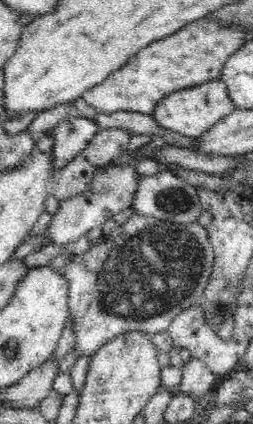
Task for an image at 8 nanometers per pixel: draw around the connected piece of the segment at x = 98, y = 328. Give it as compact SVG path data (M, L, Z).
M136 212L129 218L129 220L127 220L127 222L125 222L125 224L118 224L112 234L102 236L99 241L89 247L87 252L81 254L81 256L71 256L66 265L60 270L69 286L69 322L72 321L74 323L74 331L77 336L73 349L78 350L79 356L87 357L93 354L97 348L101 348L101 346L104 346L107 342L114 340L121 334L141 332L153 337L168 331L171 327L171 322L173 322L178 314L188 310L191 306L198 306L198 303L208 286L212 267L214 266L214 260L215 254L213 252L211 241L209 240L208 227L204 227L197 221L191 224L182 225L173 221L164 221L151 216L143 216Z

